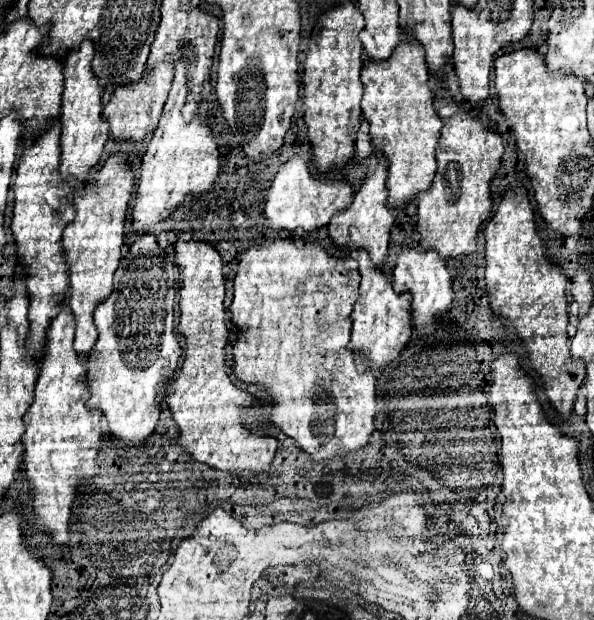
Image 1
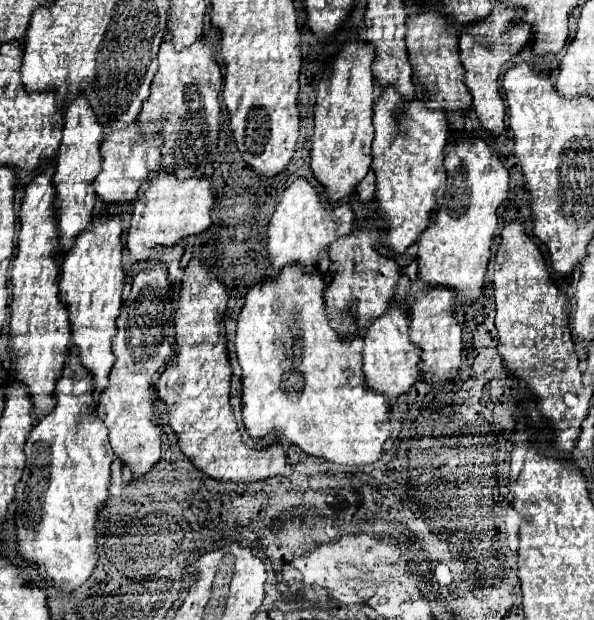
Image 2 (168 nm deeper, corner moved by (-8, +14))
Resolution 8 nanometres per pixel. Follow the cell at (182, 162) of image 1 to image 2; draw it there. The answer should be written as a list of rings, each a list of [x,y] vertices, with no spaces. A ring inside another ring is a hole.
[[[158,168],[152,172],[138,194],[138,200],[134,202],[132,210],[132,222],[128,230],[126,246],[132,254],[130,262],[148,262],[156,260],[154,250],[162,254],[166,246],[172,246],[188,236],[196,236],[204,232],[212,220],[210,220],[210,208],[214,204],[214,188],[212,178],[208,176],[188,176],[178,178],[176,170]]]

